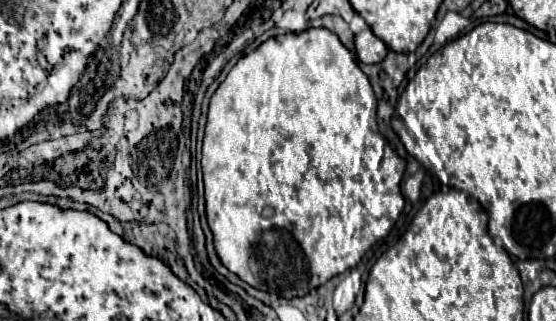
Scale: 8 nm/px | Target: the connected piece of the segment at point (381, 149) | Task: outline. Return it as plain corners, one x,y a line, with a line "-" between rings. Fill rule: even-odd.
308,28
304,32
288,32
262,42
254,52
242,56
236,66
228,72
226,80
218,86
218,90
210,98
208,110
208,124
205,127
204,144
202,144
201,168
204,172
204,188
206,188
206,216
208,226
214,234
214,248
220,260
238,274
244,282
254,288
276,292
282,298
304,296
310,290
322,286
332,276
342,274
354,268
364,252
384,236
388,236
390,228
395,224
395,218
402,213
405,200
400,192
400,182
405,175
406,162
391,148
388,141
380,136
376,124
376,96
368,76
358,68
352,52
340,42
340,38
328,28
-
264,206
274,208
272,218
262,218
260,212
-
260,236
270,236
270,254
268,256
254,256
254,248
258,246

